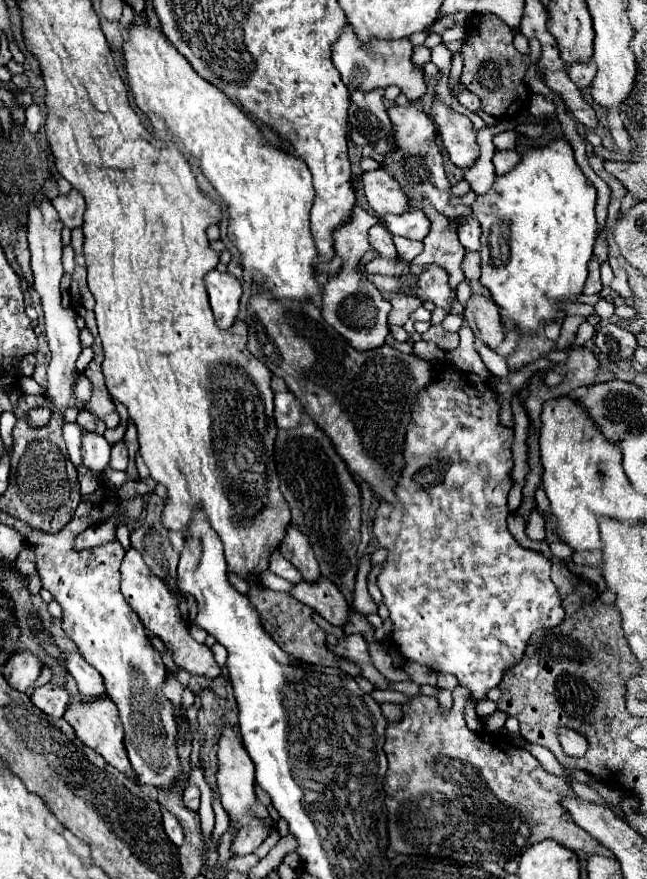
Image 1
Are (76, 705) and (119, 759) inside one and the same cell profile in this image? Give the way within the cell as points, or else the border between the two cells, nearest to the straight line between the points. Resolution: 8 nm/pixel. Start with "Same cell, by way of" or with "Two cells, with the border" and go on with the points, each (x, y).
Same cell, by way of (96, 731)

